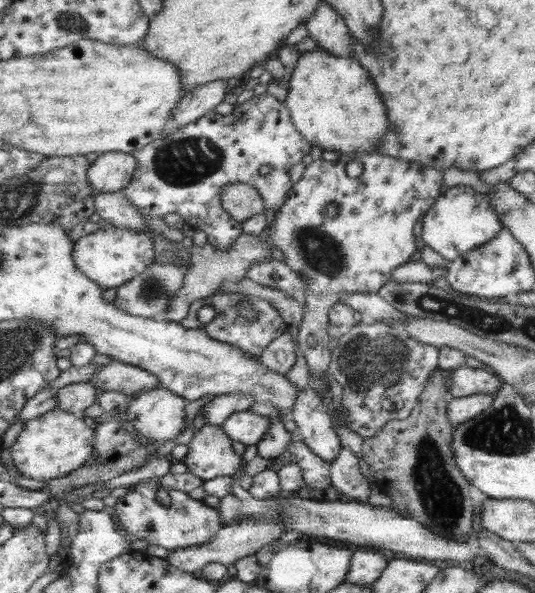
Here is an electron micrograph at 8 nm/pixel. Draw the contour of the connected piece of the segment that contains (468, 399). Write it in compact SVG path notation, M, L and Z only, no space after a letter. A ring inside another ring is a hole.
M478 393L462 397L450 396L446 403L446 418L448 424L456 427L476 417L492 403L494 394Z

